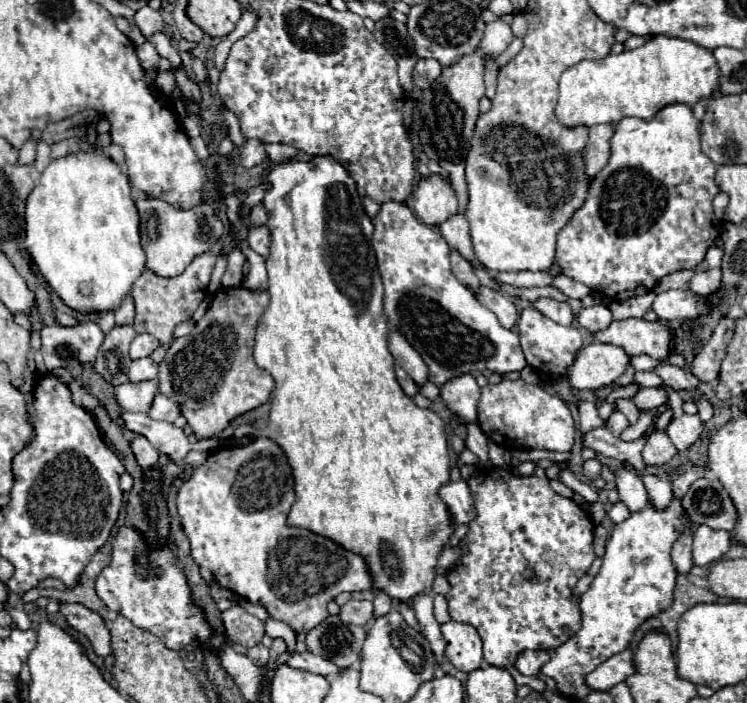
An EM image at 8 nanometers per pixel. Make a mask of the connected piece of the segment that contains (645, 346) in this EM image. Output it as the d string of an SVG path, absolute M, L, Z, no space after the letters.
M623 319L613 321L607 329L593 333L601 343L617 345L625 349L627 355L651 355L653 359L669 357L669 343L673 339L671 327L663 321L649 323L645 319Z

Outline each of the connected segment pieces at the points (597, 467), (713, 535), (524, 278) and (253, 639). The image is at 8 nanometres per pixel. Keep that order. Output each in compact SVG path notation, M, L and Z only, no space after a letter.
M597 459L585 461L583 463L583 475L587 481L595 481L597 477L601 477L601 463Z
M699 525L693 533L693 563L709 565L721 559L731 547L731 535L727 531L715 531Z
M517 271L517 273L495 273L495 279L517 285L517 287L545 287L551 285L553 277L547 271Z
M231 605L227 611L221 611L221 621L225 625L227 637L231 643L241 643L243 647L253 647L265 635L263 621L249 615L243 607Z

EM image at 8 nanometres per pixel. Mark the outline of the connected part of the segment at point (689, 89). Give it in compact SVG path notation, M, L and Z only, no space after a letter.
M665 35L651 37L643 47L633 51L623 51L619 55L607 55L597 61L579 61L569 67L559 79L559 101L555 115L565 127L591 127L599 123L617 123L625 117L639 117L649 121L659 109L671 103L695 105L699 99L713 95L719 89L719 73L715 71L715 59L709 49L703 49L685 39L671 39Z

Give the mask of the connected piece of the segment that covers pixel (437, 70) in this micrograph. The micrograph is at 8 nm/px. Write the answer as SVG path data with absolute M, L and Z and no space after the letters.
M419 59L413 69L413 81L419 89L427 89L441 75L441 65L435 59Z

